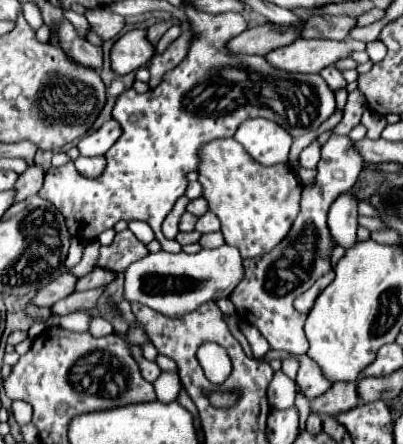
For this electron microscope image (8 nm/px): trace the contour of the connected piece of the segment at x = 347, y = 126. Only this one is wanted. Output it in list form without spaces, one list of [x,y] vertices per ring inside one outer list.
[[[359,90],[349,92],[347,98],[347,106],[343,110],[343,120],[333,128],[333,134],[341,134],[347,136],[359,122],[361,122],[361,114],[365,112],[365,96]]]

